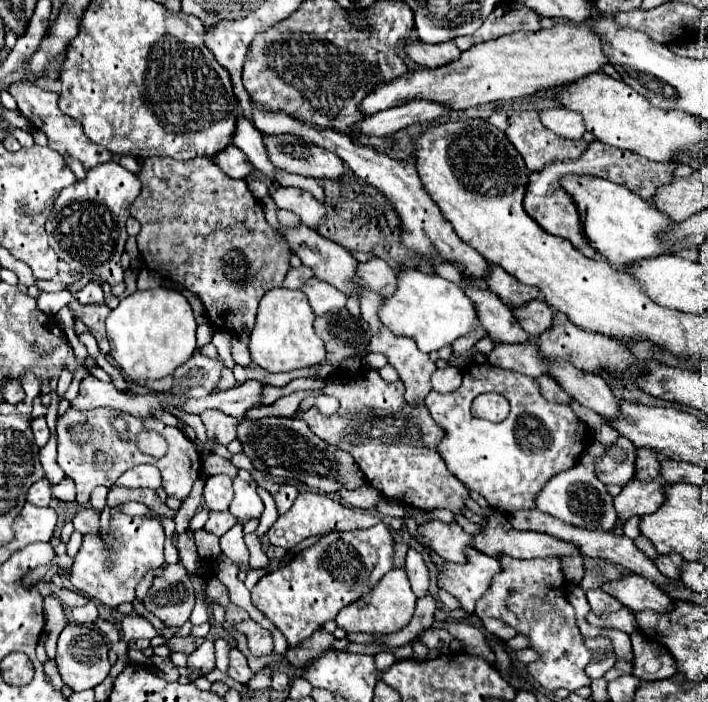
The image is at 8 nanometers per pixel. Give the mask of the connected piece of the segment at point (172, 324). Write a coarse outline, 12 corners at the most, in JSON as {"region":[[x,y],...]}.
{"region":[[173,289],[123,297],[111,355],[135,383],[195,353],[195,317]]}

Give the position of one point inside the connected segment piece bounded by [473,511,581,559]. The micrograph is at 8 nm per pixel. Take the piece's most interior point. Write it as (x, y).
(498, 539)

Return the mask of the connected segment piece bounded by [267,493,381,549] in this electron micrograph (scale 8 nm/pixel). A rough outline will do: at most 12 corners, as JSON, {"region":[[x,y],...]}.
{"region":[[301,493],[267,537],[291,549],[309,535],[377,525],[369,511]]}

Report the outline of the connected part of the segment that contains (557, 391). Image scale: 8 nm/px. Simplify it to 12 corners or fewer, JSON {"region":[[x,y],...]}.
{"region":[[551,377],[537,379],[541,393],[553,403],[571,403],[571,397]]}

